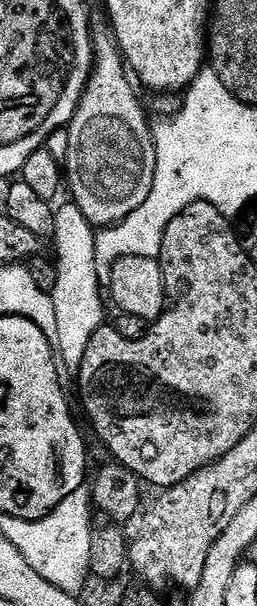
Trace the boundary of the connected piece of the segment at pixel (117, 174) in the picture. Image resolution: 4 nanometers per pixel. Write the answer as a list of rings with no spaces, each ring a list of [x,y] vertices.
[[[106,21],[91,23],[91,40],[93,43],[93,69],[91,79],[79,102],[77,112],[66,127],[69,134],[68,156],[61,162],[65,171],[65,186],[71,189],[70,201],[84,213],[95,228],[106,228],[116,222],[124,222],[153,192],[153,180],[157,168],[155,155],[155,136],[152,123],[147,123],[147,114],[131,87],[125,59],[119,52],[115,35]]]

